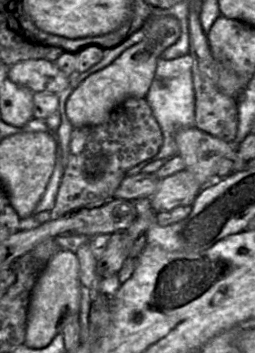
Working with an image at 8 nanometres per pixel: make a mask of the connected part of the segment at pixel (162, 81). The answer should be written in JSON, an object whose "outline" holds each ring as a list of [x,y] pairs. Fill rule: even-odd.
{"outline":[[[190,52],[171,60],[158,58],[155,74],[145,98],[160,126],[163,143],[153,158],[129,169],[127,176],[139,174],[144,167],[156,160],[169,159],[177,155],[176,132],[182,128],[195,127],[195,95],[192,81],[192,64],[193,59]]]}

